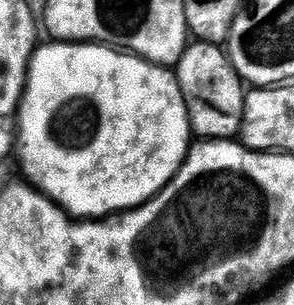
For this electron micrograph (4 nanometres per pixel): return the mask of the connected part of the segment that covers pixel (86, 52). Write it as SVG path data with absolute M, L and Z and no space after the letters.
M48 42L45 48L44 45L37 47L32 62L28 65L28 78L18 109L20 164L28 175L27 183L37 190L42 190L49 200L60 205L73 218L108 218L145 204L156 193L161 192L168 185L168 181L179 172L180 165L184 163L190 151L188 139L193 139L193 136L194 129L188 118L188 108L184 105L184 95L180 93L180 83L167 67L151 64L149 60L141 60L135 54L117 50L112 46L91 42Z

